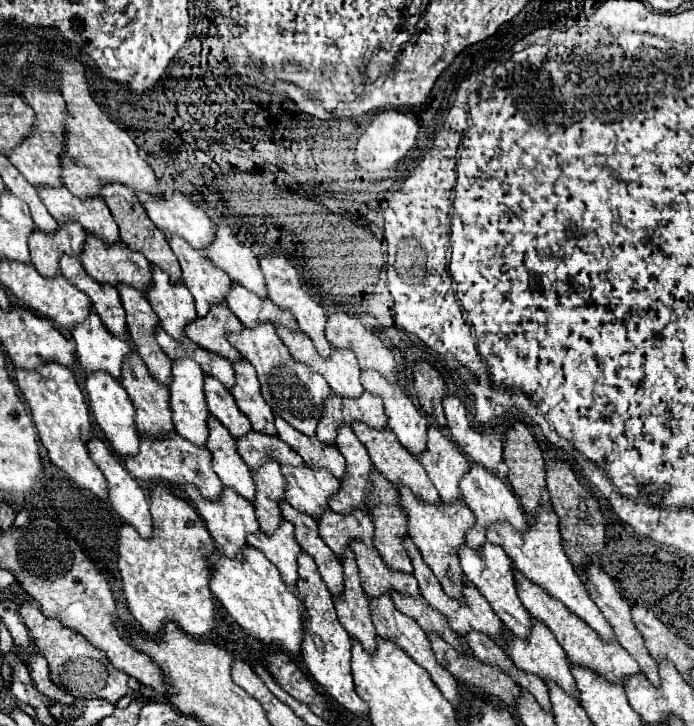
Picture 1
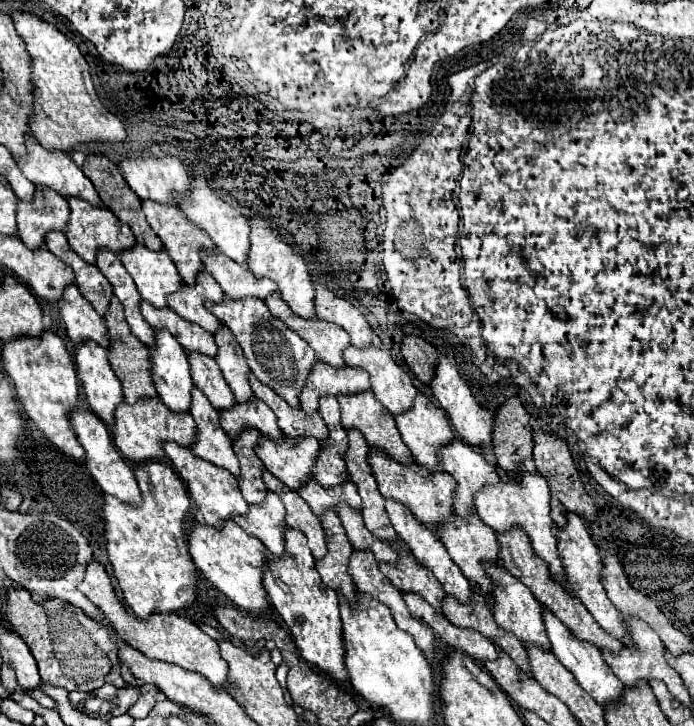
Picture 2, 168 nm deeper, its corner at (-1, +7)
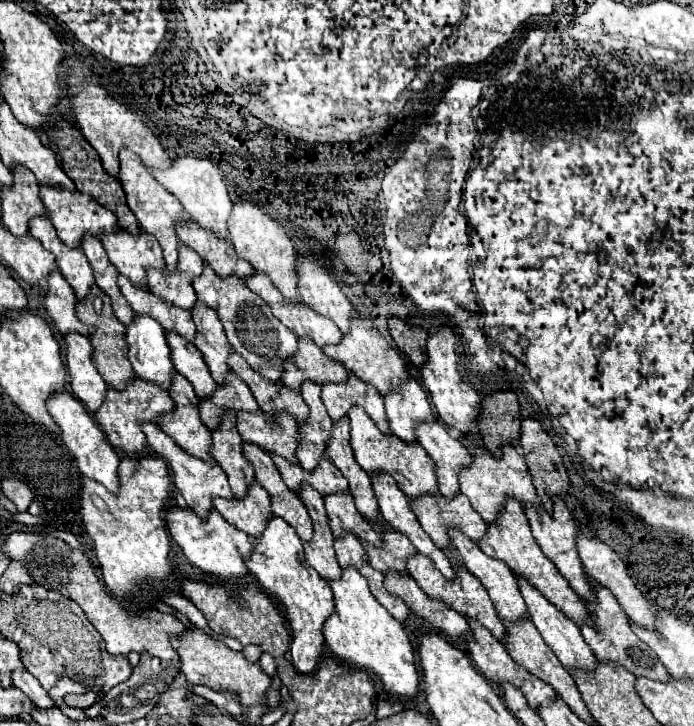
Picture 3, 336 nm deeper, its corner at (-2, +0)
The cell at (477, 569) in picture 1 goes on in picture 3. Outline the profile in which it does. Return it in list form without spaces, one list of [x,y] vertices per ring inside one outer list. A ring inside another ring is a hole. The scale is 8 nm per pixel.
[[[464,494],[456,496],[456,500],[444,500],[444,496],[440,496],[440,500],[416,500],[412,510],[424,532],[442,550],[450,550],[452,530],[460,530],[472,542],[480,542],[488,530]]]

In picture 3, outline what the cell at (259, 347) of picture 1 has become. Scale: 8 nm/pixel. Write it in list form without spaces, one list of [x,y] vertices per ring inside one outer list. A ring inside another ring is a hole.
[[[204,264],[204,272],[192,282],[192,286],[198,294],[198,300],[216,310],[220,316],[234,352],[238,352],[252,370],[260,372],[260,376],[272,382],[280,382],[284,374],[282,360],[294,356],[298,350],[296,334],[284,328],[284,324],[272,316],[268,304],[264,304],[264,300],[260,300],[240,278],[220,278],[216,272],[212,272],[212,268],[206,268]]]

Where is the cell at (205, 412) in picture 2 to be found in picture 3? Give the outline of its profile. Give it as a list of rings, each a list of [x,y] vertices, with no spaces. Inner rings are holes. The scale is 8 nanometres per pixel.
[[[178,372],[176,376],[172,376],[170,396],[176,400],[176,412],[162,416],[160,428],[188,454],[204,462],[216,462],[210,454],[212,432],[200,420],[200,412],[198,412],[200,398],[196,396],[192,384]]]

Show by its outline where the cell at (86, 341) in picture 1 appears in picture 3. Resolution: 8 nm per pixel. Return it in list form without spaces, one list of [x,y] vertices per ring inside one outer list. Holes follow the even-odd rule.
[[[58,270],[52,272],[52,278],[48,278],[46,310],[62,334],[78,332],[82,336],[88,336],[88,328],[76,316],[76,296],[72,292],[72,286]]]

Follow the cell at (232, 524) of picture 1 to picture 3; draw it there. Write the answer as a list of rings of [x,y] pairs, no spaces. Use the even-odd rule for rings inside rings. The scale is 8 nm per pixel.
[[[144,422],[144,434],[146,434],[146,440],[150,444],[150,448],[160,456],[164,458],[164,462],[168,464],[168,468],[172,470],[172,478],[174,478],[174,486],[178,488],[178,492],[184,496],[188,508],[192,512],[196,512],[200,518],[206,518],[212,510],[214,510],[214,504],[212,500],[214,498],[226,498],[226,500],[234,500],[234,494],[230,490],[230,484],[228,484],[228,476],[224,474],[224,470],[218,466],[218,464],[208,464],[208,462],[200,462],[196,460],[194,456],[188,456],[188,452],[184,452],[170,436],[166,436],[160,428],[156,428],[152,422]]]

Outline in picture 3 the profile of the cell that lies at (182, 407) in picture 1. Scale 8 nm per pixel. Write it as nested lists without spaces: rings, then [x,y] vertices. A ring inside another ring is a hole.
[[[134,316],[134,322],[126,328],[126,342],[130,346],[128,358],[136,376],[170,392],[174,364],[164,328],[148,316]]]

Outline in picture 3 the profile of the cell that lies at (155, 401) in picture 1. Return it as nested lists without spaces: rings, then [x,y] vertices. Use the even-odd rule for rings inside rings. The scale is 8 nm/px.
[[[94,286],[92,292],[88,294],[88,302],[78,302],[78,316],[90,328],[90,342],[94,346],[94,366],[98,368],[98,372],[102,374],[102,378],[108,382],[110,388],[114,388],[114,390],[126,388],[134,376],[134,370],[132,370],[130,360],[128,360],[128,344],[126,344],[126,336],[124,336],[126,326],[116,320],[108,296],[104,296],[104,292],[100,292],[98,286]],[[96,296],[100,296],[104,302],[102,314],[96,314],[96,310],[94,310],[94,298]]]

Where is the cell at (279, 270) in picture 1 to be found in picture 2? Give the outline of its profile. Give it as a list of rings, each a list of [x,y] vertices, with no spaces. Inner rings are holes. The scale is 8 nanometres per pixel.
[[[249,217],[249,225],[251,225],[251,247],[249,247],[249,255],[247,255],[247,265],[249,269],[257,275],[257,277],[267,277],[273,279],[279,287],[279,293],[283,297],[283,301],[299,315],[305,319],[315,319],[315,305],[313,305],[313,283],[311,283],[311,275],[307,271],[305,261],[301,259],[301,255],[289,247],[281,237],[277,237],[269,225],[269,221],[265,217]]]

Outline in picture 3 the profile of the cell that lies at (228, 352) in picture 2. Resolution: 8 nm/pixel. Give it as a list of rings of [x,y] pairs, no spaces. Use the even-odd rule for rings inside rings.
[[[198,302],[196,312],[192,312],[192,320],[198,328],[196,348],[204,354],[204,360],[206,360],[216,384],[226,384],[226,376],[230,374],[228,358],[232,354],[230,352],[232,346],[226,340],[218,314],[212,308]]]

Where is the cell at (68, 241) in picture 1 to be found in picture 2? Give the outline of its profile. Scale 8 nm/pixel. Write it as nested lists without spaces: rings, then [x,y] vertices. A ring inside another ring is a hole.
[[[35,189],[35,197],[31,203],[19,201],[17,209],[17,225],[21,241],[29,247],[41,247],[45,241],[45,233],[49,229],[65,231],[69,219],[69,205],[63,195],[51,189]]]

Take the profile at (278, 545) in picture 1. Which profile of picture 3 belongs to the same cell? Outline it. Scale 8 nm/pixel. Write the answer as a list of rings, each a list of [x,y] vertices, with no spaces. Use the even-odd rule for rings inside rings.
[[[252,482],[248,496],[244,496],[242,500],[234,498],[230,500],[214,500],[214,508],[238,530],[246,532],[252,538],[258,538],[264,528],[268,526],[270,518],[274,516],[272,512],[272,500],[268,496],[268,492],[258,484]]]

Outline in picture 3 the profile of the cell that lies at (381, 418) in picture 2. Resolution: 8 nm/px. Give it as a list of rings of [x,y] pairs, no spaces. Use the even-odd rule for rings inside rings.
[[[350,374],[348,382],[344,384],[324,384],[322,386],[322,402],[328,408],[328,416],[332,420],[340,420],[348,416],[352,406],[362,408],[374,422],[380,432],[392,434],[390,424],[386,420],[386,410],[384,410],[384,398],[378,396],[376,388],[368,388],[362,380]]]

